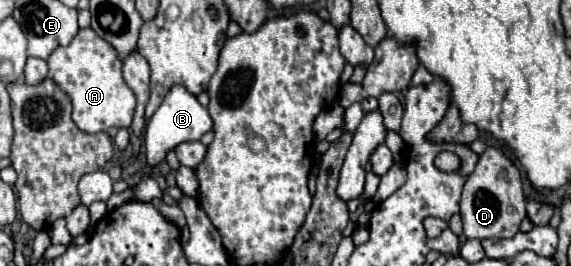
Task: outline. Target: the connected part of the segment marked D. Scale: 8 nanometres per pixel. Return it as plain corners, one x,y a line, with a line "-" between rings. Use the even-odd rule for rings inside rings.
486,148
474,172
468,176
462,200
460,200
460,216
464,222
464,236
466,238
512,238
520,222
526,216
526,198
522,192
522,180
518,168
498,150
498,148

